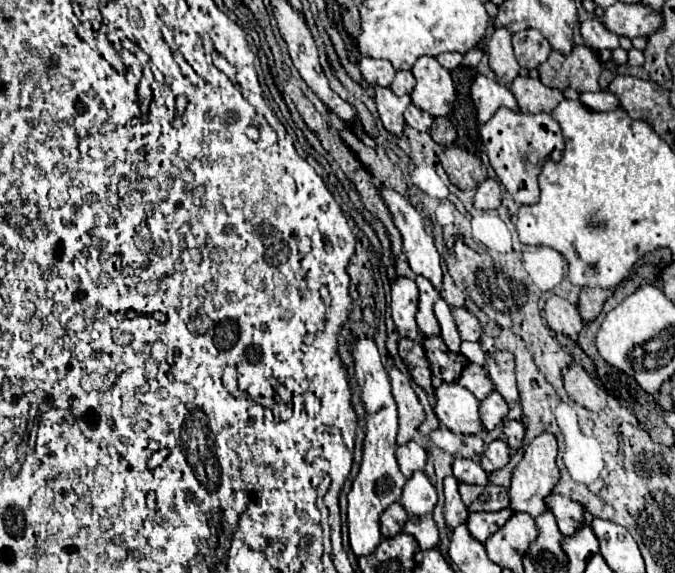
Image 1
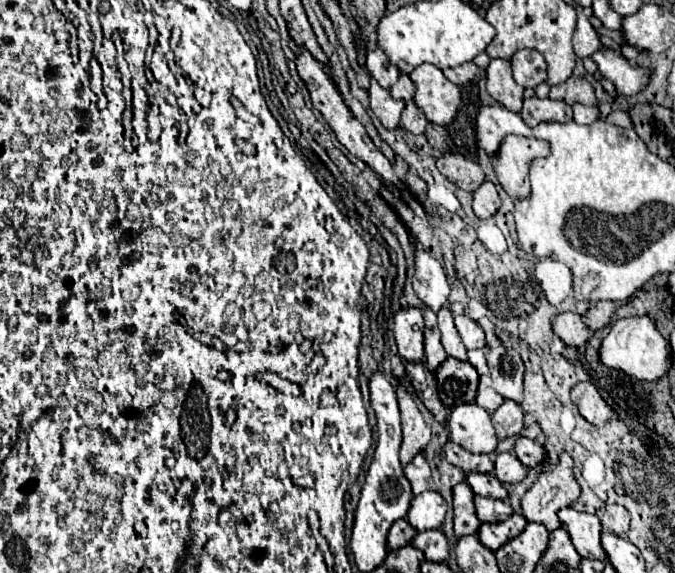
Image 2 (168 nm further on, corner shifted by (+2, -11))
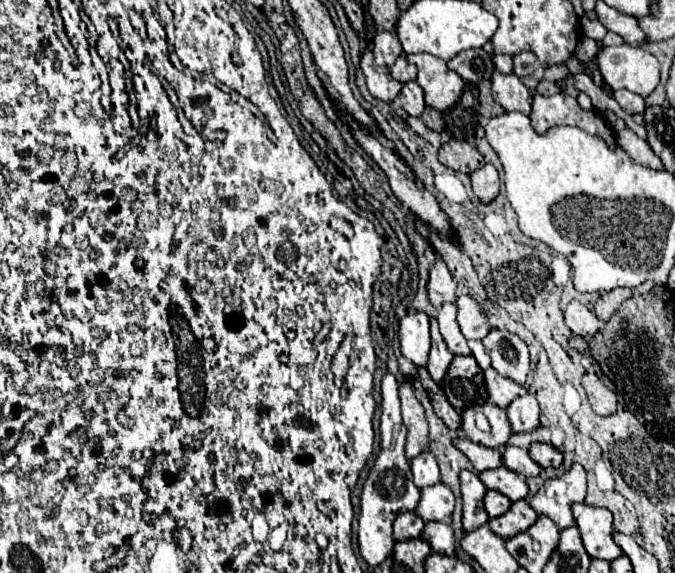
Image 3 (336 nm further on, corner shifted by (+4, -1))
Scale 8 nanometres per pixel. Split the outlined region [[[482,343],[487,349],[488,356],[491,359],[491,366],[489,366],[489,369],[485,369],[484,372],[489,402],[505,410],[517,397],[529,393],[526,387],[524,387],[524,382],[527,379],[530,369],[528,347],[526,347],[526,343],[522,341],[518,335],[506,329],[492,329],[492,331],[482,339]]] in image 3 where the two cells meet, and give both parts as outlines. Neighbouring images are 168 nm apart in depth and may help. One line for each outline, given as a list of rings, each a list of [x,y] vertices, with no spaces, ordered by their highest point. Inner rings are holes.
[[[492,329],[482,339],[491,366],[503,377],[524,385],[530,369],[528,347],[522,339],[506,329]]]
[[[489,366],[484,372],[485,385],[489,396],[489,402],[501,407],[502,409],[508,408],[517,397],[524,396],[529,393],[524,385],[503,377],[494,369]]]

